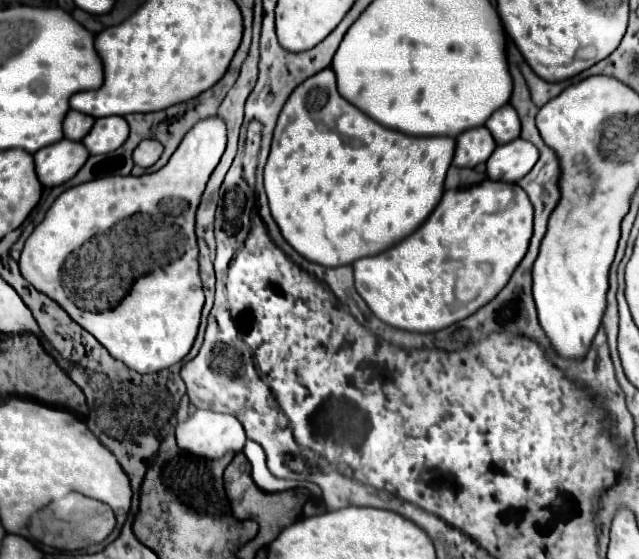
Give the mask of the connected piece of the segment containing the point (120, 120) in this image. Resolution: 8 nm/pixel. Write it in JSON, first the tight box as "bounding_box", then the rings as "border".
{"bounding_box":[82,117,128,155],"border":[[[100,117],[96,119],[92,131],[82,139],[90,155],[112,153],[128,137],[128,123],[124,117]]]}

